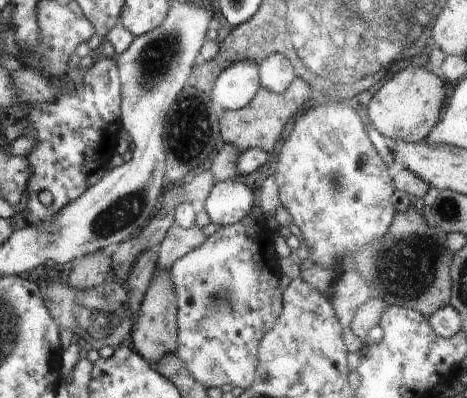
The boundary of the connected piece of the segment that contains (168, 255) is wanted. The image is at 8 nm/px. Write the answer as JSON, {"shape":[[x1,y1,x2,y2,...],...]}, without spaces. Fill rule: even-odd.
{"shape":[[174,222,157,248,159,270,169,271,176,260,187,252,198,248,206,238,202,228,196,225,181,227]]}

